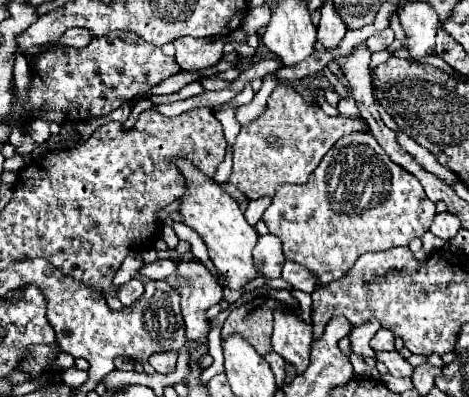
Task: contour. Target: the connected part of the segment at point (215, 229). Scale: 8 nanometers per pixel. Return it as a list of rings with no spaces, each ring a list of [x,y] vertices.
[[[176,160],[176,164],[188,182],[188,192],[182,196],[180,214],[184,218],[184,224],[188,224],[192,230],[196,230],[202,236],[202,240],[206,242],[208,256],[210,256],[214,268],[224,278],[224,288],[242,290],[250,282],[262,278],[260,264],[254,264],[254,258],[250,254],[254,250],[254,242],[258,240],[258,234],[256,234],[254,226],[250,226],[246,222],[242,210],[238,208],[238,202],[232,196],[228,196],[220,188],[220,184],[202,176],[200,170],[190,166],[188,162]]]

